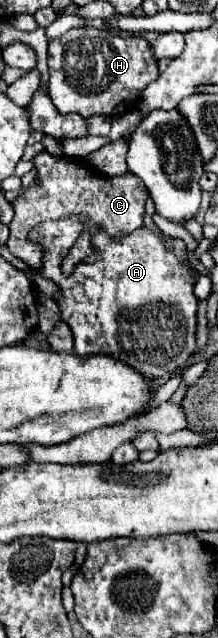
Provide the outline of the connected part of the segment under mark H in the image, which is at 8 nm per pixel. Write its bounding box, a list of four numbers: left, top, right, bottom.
[48,28,158,118]

